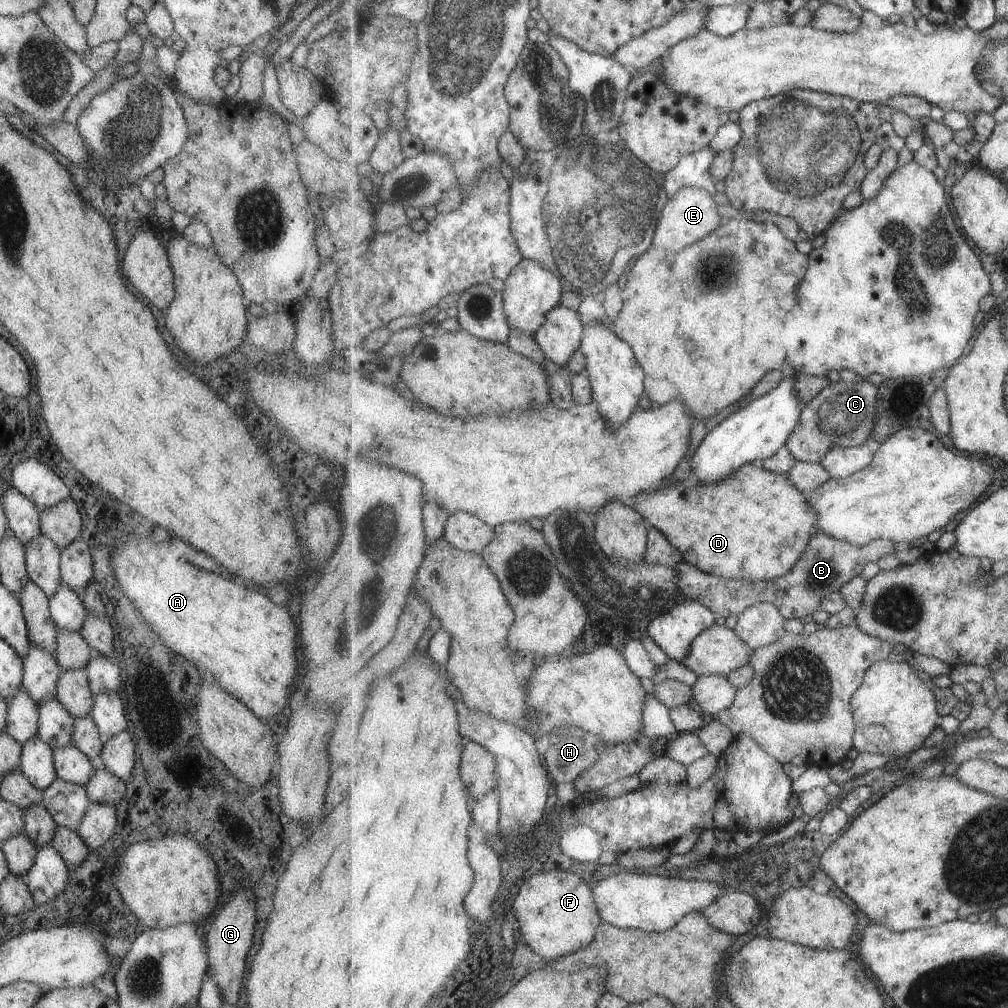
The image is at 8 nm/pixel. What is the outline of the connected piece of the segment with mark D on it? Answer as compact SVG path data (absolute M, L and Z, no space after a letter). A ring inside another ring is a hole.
M755 464L743 465L733 477L727 477L713 486L697 484L682 489L664 484L661 490L649 491L635 510L647 519L650 526L667 535L682 551L685 561L726 579L770 581L782 577L799 562L815 532L818 532L819 513L810 505L804 492L791 482L788 475L765 467L757 468Z

